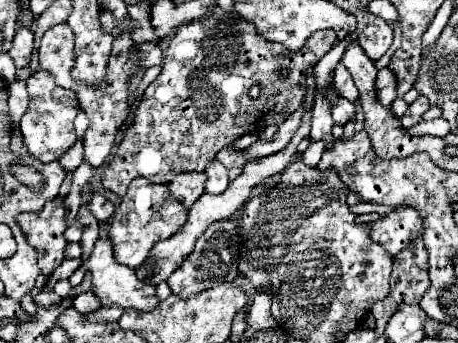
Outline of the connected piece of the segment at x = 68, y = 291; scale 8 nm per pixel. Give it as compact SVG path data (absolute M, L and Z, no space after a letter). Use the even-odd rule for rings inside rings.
M61 280L57 282L53 288L54 292L62 297L75 297L83 292L81 286L72 286L68 280Z

